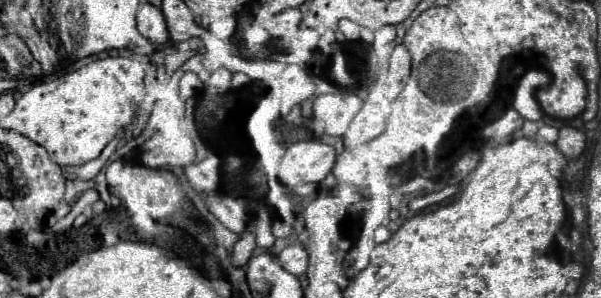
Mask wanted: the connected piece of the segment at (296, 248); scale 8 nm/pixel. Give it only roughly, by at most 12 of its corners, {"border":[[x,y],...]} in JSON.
{"border":[[288,245],[278,253],[282,267],[304,275],[308,253],[302,245]]}

